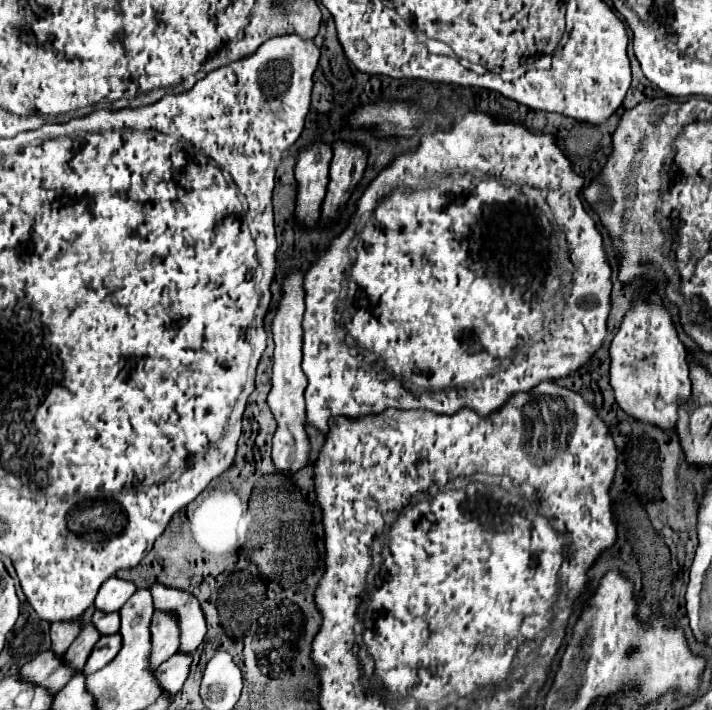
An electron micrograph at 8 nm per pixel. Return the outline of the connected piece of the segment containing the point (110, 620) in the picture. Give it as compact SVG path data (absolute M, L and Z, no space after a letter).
M94 611L92 615L92 623L98 627L98 631L102 635L112 635L120 629L120 613L108 613L104 615L104 611Z

